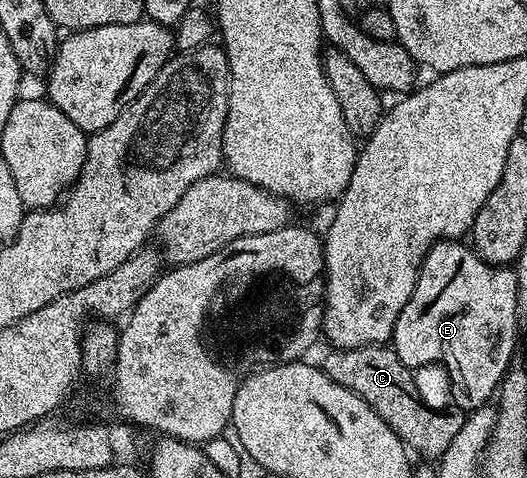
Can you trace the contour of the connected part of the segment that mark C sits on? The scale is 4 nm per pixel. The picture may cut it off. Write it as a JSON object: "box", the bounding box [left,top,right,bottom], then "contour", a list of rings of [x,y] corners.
{"box":[321,344,464,459],"contour":[[[386,344],[362,345],[356,349],[330,350],[324,361],[321,361],[323,372],[333,379],[333,383],[341,383],[353,395],[365,399],[369,407],[397,434],[412,454],[420,453],[423,459],[438,459],[442,456],[457,431],[461,431],[464,414],[459,411],[442,413],[439,409],[430,409],[419,394],[419,385],[415,382],[416,374],[397,359],[394,348]]]}

